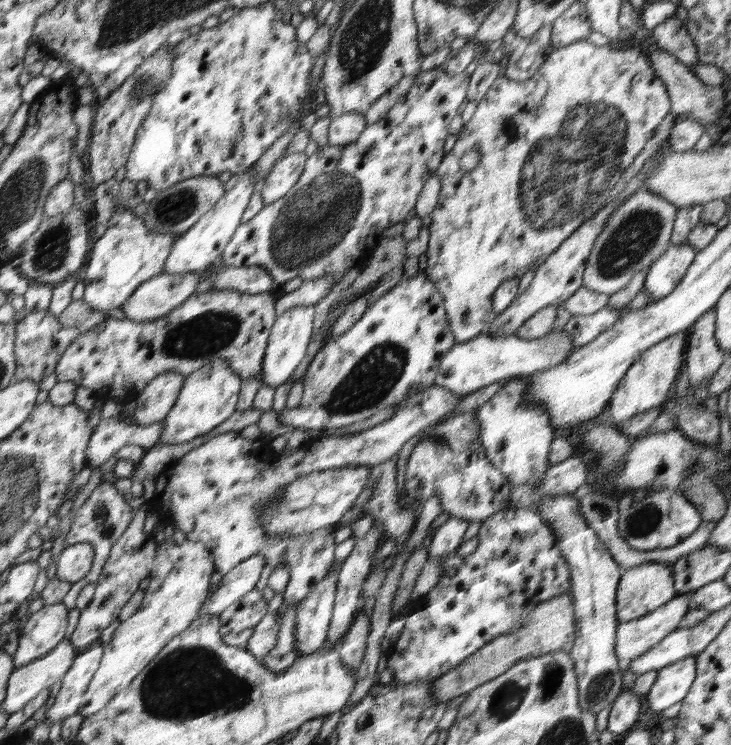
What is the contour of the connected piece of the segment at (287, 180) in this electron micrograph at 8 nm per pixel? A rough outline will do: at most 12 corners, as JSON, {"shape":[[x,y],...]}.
{"shape":[[307,156],[282,157],[260,185],[267,206],[298,182]]}

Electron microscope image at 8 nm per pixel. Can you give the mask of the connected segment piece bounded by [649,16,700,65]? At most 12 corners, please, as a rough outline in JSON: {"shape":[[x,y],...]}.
{"shape":[[676,16],[649,30],[660,50],[700,63],[685,22]]}

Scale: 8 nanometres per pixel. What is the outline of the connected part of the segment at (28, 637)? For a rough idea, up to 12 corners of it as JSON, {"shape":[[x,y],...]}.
{"shape":[[64,602],[31,615],[15,670],[44,659],[68,638]]}

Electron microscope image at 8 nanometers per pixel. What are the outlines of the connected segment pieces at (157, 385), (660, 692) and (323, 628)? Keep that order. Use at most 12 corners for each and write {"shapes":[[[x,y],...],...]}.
{"shapes":[[[167,372],[144,389],[133,421],[150,426],[167,419],[186,377]],[[696,658],[658,670],[647,694],[662,710],[687,697],[698,675]],[[340,562],[298,603],[299,657],[325,646]]]}

